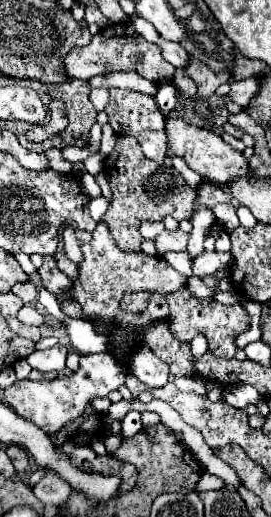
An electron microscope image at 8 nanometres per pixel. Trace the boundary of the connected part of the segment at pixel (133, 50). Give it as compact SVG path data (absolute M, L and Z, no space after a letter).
M129 22L123 24L109 24L105 26L105 30L101 30L99 34L95 34L91 38L91 42L83 48L73 48L67 58L65 58L65 74L67 78L79 78L79 80L89 80L93 76L99 74L111 74L115 70L135 70L139 72L143 78L161 84L171 80L173 76L173 66L161 56L159 46L145 42L145 38L141 38L131 26Z

